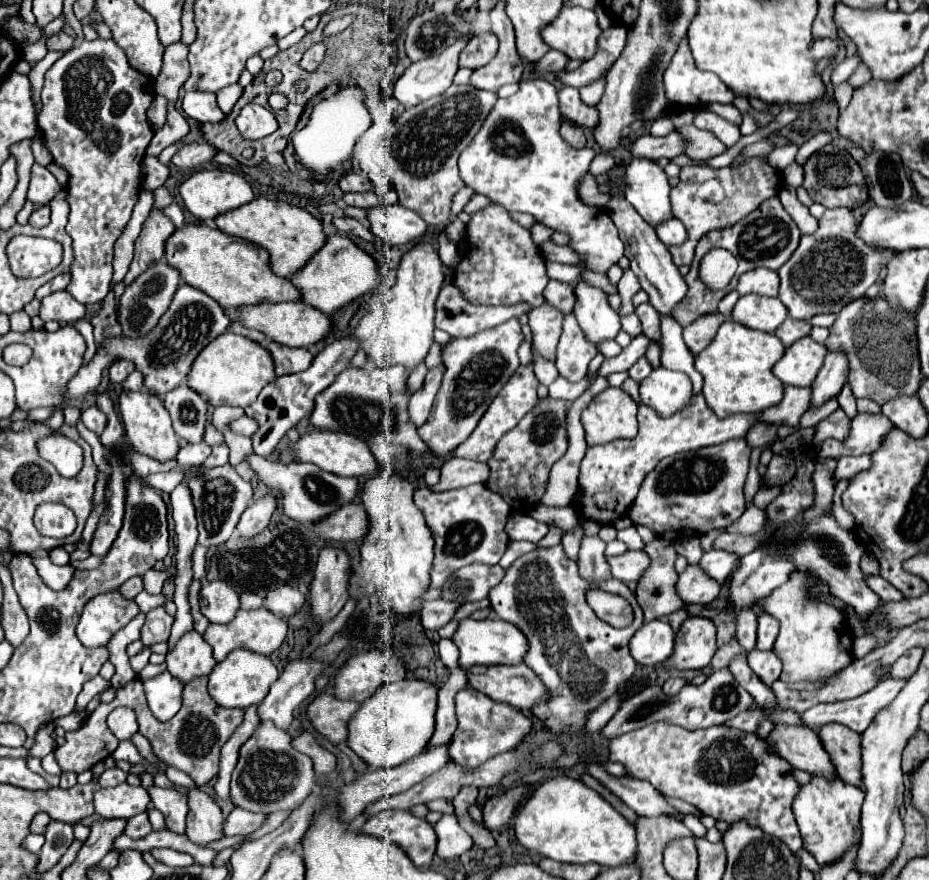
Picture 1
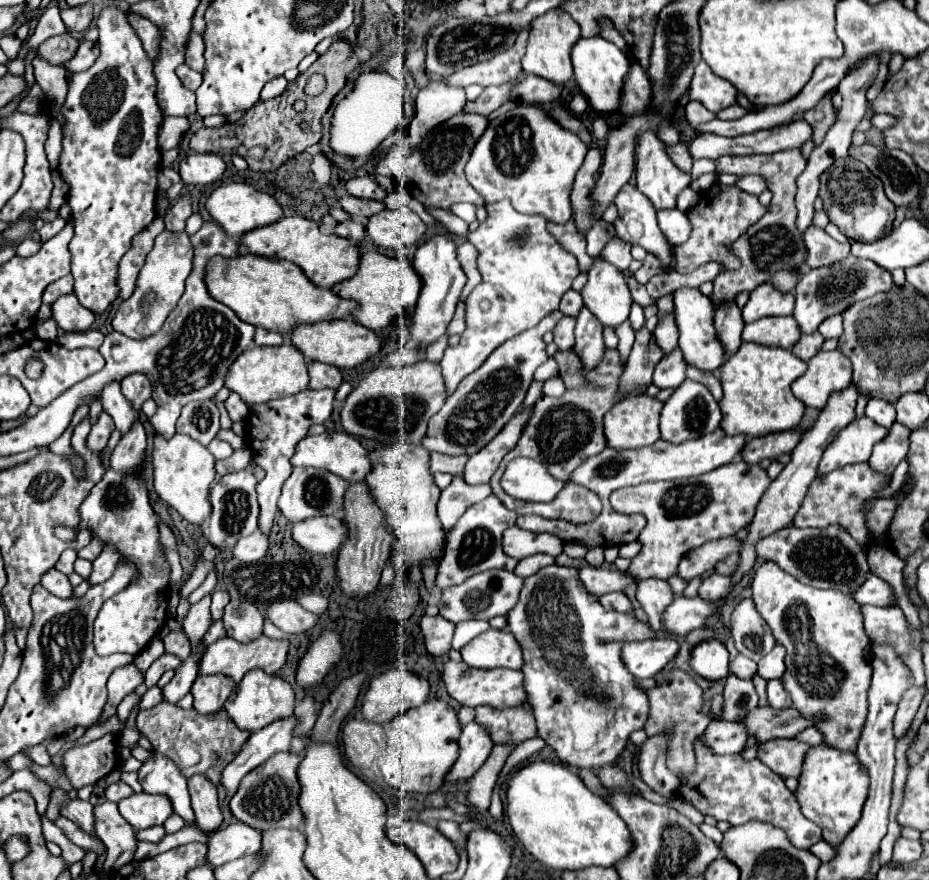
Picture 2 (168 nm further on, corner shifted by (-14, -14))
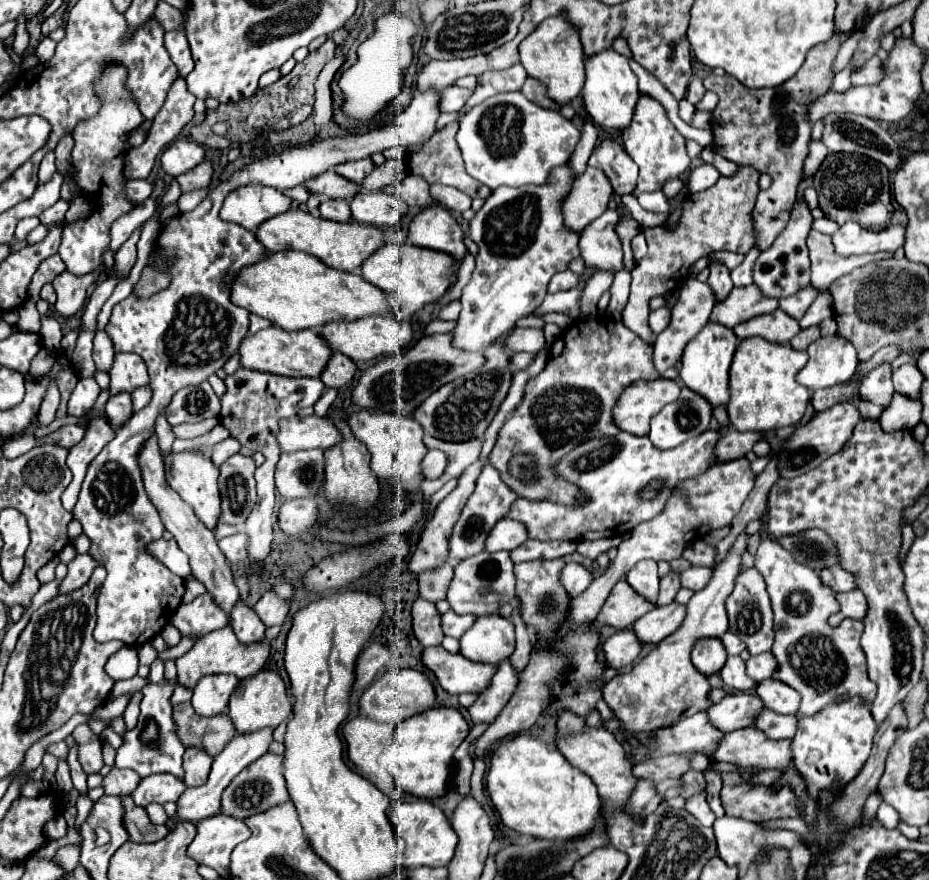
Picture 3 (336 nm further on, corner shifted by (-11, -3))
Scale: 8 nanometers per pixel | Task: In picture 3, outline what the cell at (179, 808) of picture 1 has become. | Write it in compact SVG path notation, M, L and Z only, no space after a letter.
M159 681L155 685L145 685L141 689L143 701L141 701L141 715L135 725L135 729L127 731L123 735L123 745L117 749L115 765L117 769L133 769L141 777L147 777L149 773L173 773L177 777L183 777L183 751L185 747L181 745L177 737L177 723L173 721L173 707L169 703L169 697L173 693L173 687L177 681Z

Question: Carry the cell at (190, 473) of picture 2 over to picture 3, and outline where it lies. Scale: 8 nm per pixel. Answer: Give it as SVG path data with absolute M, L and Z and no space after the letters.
M181 451L181 453L173 453L171 459L167 461L169 471L171 471L171 479L169 485L179 493L179 497L189 503L195 511L195 515L205 523L207 529L215 529L219 515L221 515L221 497L219 497L219 489L217 489L217 477L219 477L219 469L211 463L209 457L201 455L201 453L193 453L193 451Z

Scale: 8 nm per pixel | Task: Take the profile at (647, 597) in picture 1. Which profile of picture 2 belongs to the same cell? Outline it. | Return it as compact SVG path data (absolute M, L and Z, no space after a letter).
M658 578L640 580L636 598L648 616L648 624L658 632L662 614L668 608L668 604L672 604L672 600L674 600L670 584L666 580L658 580Z

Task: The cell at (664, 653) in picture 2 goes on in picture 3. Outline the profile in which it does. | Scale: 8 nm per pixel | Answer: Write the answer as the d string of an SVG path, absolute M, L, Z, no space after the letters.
M625 629L625 631L615 631L609 639L605 639L601 643L601 651L607 667L623 669L639 657L641 643L637 641L635 633L631 633L631 629Z

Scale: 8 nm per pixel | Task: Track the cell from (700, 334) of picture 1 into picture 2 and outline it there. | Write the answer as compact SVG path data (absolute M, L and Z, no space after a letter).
M734 302L722 304L714 314L714 328L718 340L724 344L726 354L734 354L742 344L742 312Z

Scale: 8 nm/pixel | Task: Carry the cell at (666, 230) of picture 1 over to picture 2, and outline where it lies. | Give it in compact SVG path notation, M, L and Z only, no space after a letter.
M680 210L658 212L658 226L672 246L684 244L684 240L688 240L692 234L692 226L688 224L686 214Z

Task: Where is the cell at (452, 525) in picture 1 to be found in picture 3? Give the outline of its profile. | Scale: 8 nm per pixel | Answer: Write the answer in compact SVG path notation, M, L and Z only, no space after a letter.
M489 461L483 465L481 475L477 477L475 483L475 491L471 493L455 529L453 529L453 537L451 537L451 549L449 549L449 559L451 561L463 561L467 557L473 557L477 553L483 551L485 547L485 539L489 535L489 531L493 529L493 525L503 519L511 507L511 503L517 499L517 493L511 493L511 489L501 481L501 473L489 465Z

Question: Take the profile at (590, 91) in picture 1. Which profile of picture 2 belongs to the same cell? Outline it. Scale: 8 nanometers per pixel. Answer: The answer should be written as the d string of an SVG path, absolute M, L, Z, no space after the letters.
M596 116L594 122L592 122L592 126L594 126L592 136L594 136L596 140L606 138L606 134L608 134L608 124L606 124L606 118L604 118L604 116Z

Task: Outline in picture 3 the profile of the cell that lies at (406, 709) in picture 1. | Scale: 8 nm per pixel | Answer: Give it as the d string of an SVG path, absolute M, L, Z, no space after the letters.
M433 707L415 717L409 717L395 729L393 745L385 751L389 773L397 785L419 799L437 799L447 795L447 781L451 773L451 761L455 749L469 735L469 725L459 711L449 707Z

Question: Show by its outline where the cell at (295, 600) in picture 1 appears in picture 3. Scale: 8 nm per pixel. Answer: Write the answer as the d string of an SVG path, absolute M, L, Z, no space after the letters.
M267 591L267 593L253 605L253 611L259 615L259 619L261 619L267 627L283 625L285 617L287 617L287 611L289 611L289 601L279 599L273 591Z

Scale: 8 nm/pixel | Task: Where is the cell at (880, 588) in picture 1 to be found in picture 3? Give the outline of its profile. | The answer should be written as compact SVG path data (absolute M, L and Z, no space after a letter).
M833 565L833 569L823 569L819 577L821 577L821 583L825 583L833 591L855 589L855 577L837 565Z

